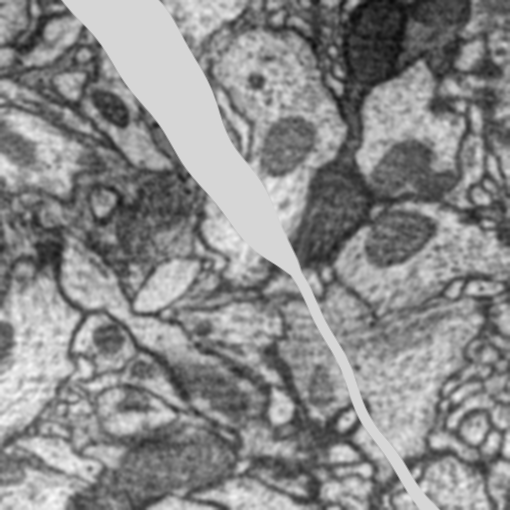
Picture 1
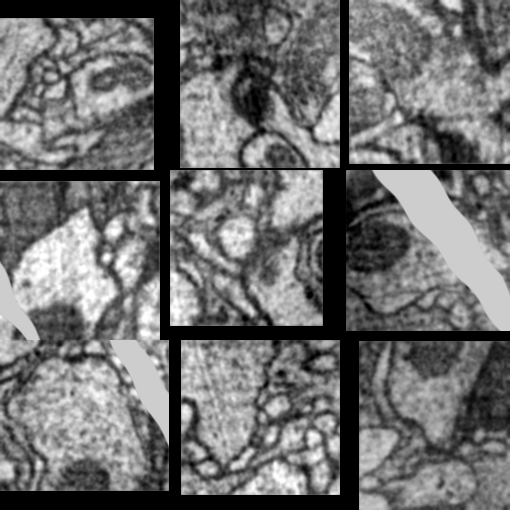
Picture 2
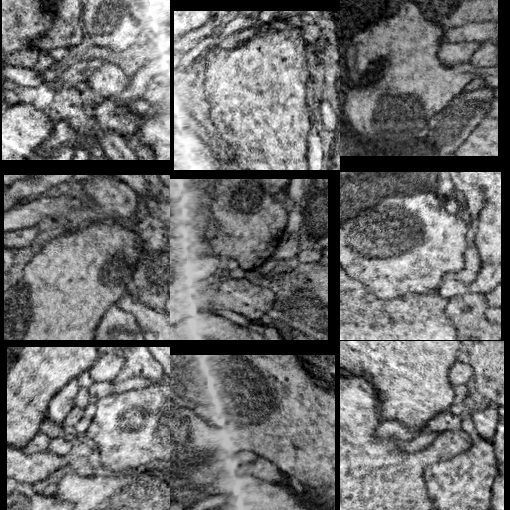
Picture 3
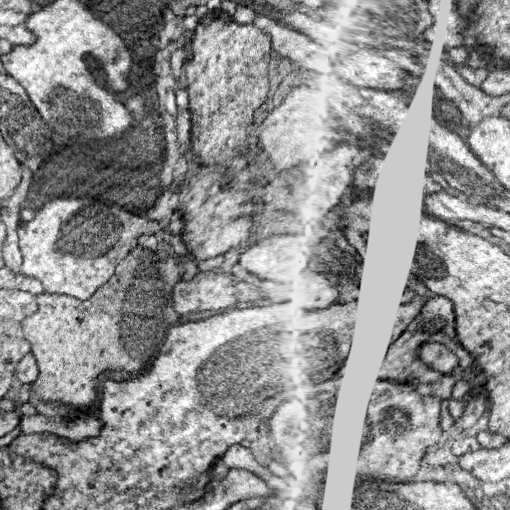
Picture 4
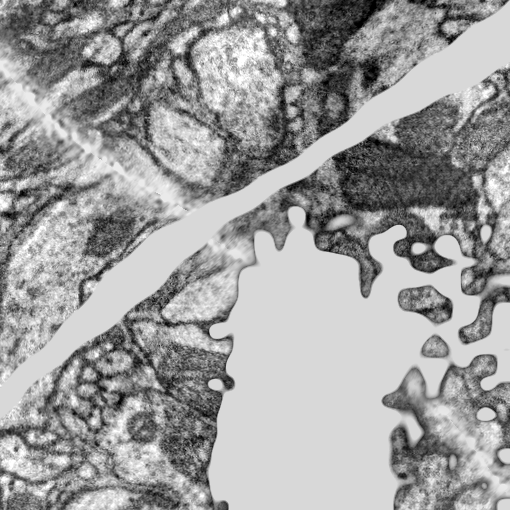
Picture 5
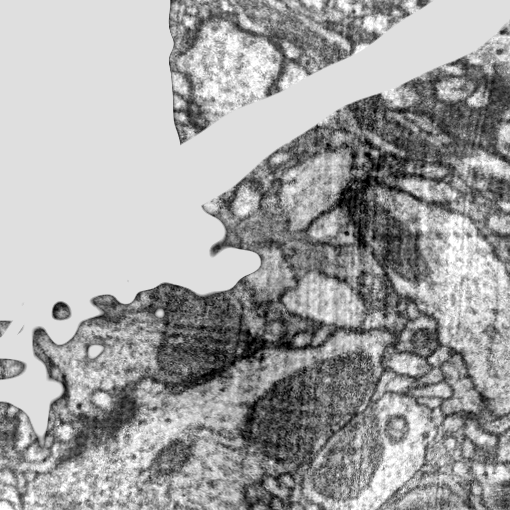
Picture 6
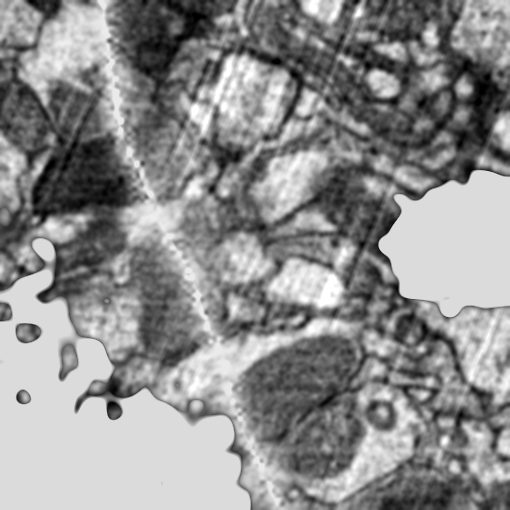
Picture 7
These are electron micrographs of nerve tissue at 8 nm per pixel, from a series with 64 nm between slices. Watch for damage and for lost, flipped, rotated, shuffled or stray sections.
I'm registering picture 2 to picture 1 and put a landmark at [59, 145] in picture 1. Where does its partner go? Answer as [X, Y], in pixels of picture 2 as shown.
[207, 319]

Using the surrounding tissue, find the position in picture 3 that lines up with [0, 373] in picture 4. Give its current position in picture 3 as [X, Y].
[489, 375]

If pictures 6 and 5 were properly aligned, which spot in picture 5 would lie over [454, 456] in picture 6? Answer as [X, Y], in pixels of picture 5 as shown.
[75, 467]

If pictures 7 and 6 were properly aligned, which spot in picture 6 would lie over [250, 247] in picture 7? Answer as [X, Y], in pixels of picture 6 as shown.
[268, 265]

